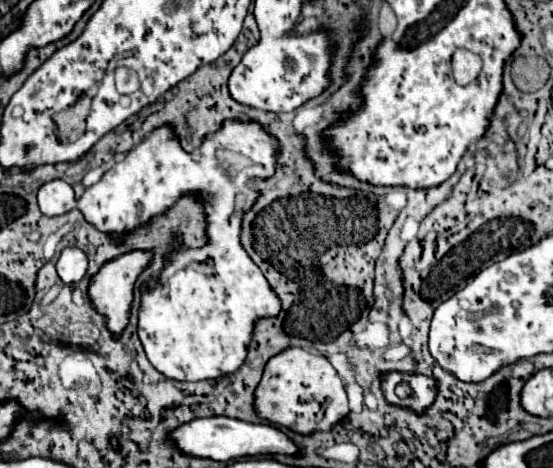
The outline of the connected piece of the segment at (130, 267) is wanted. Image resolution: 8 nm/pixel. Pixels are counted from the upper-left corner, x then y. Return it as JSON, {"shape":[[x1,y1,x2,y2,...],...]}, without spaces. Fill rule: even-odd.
{"shape":[[133,251,127,253,123,257,117,257,109,263,105,263,101,267,101,271,93,277,93,283,89,287,89,297,95,305,95,309,107,317,107,327,109,331,113,331,115,337,119,337,119,333,125,329,127,319,129,319,129,305,133,301,133,287,135,287,135,279,141,273,143,267,147,267,151,261,151,253,145,251]]}

